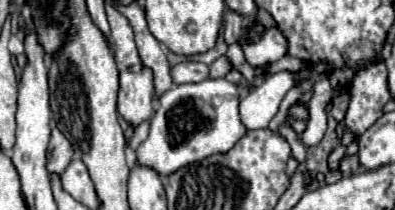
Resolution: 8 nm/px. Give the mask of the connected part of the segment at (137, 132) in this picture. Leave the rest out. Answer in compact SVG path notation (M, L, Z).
M143 121L141 125L137 125L137 127L133 129L133 135L131 135L131 139L129 139L129 147L131 147L131 149L137 149L137 147L145 141L147 133L149 133L149 121Z

